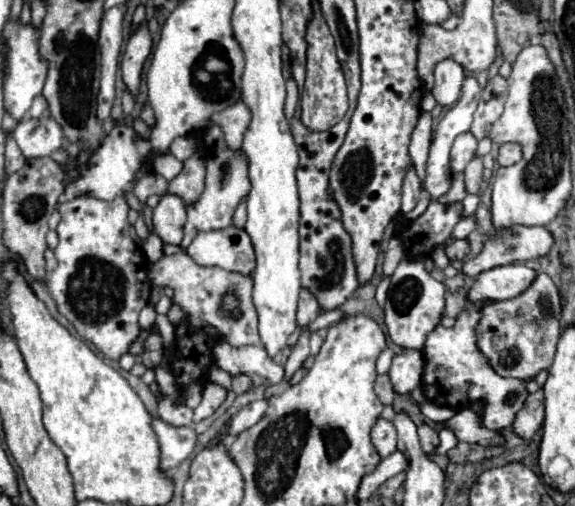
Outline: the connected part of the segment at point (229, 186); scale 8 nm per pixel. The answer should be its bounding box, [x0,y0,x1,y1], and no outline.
[180,127,250,249]

